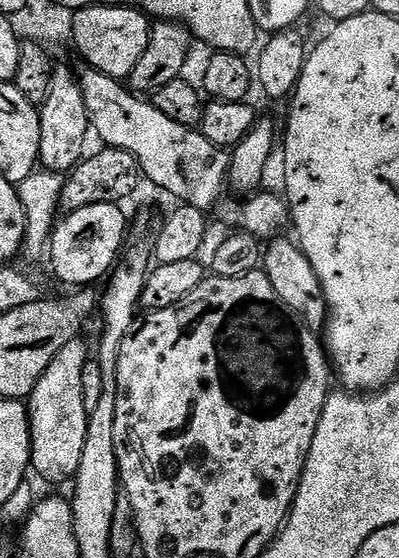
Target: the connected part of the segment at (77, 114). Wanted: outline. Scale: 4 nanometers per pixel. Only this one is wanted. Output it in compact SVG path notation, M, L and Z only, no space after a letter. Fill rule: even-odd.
M57 64L52 71L52 86L50 95L44 100L44 104L39 106L40 110L40 169L48 169L51 173L63 173L65 175L72 172L80 164L85 156L84 144L90 138L90 126L88 123L88 112L86 111L86 99L82 99L82 87L80 86L77 74L72 73L68 65Z

